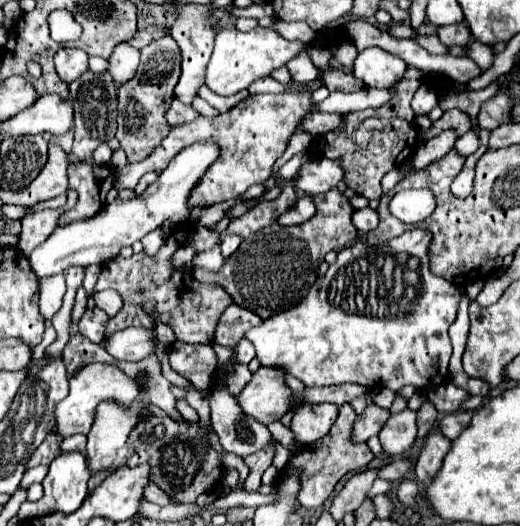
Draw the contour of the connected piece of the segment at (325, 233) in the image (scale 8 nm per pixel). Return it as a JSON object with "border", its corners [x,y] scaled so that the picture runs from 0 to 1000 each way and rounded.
{"border":[[[648,357],[598,376],[610,392],[610,403],[598,418],[575,430],[513,430],[510,437],[498,437],[494,445],[471,452],[456,479],[433,494],[429,510],[417,521],[375,510],[371,525],[390,536],[425,540],[452,578],[487,589],[502,608],[571,582],[606,540],[610,510],[621,498],[625,483],[633,475],[656,475],[687,452],[687,437],[679,445],[675,422],[679,392]]]}

